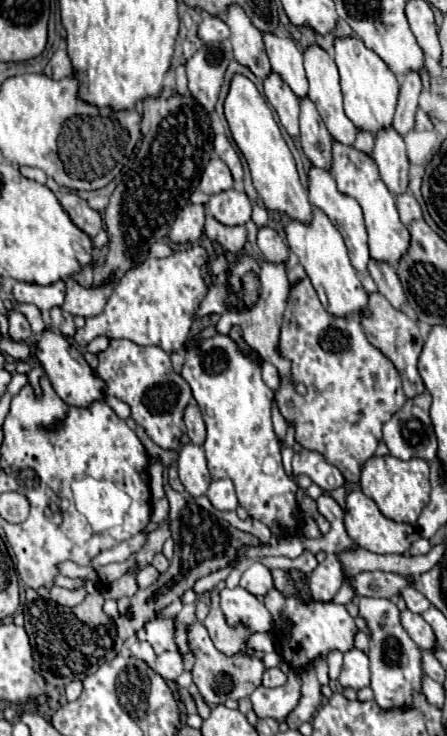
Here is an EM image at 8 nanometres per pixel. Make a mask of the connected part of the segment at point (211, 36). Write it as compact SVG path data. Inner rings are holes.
M207 16L207 18L203 18L203 22L199 26L199 38L205 44L223 40L223 38L227 38L227 24L219 16Z

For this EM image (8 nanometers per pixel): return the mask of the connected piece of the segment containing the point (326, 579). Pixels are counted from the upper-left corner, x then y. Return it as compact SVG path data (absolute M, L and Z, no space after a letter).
M327 554L327 560L319 562L317 568L309 575L313 600L329 602L341 588L341 580L343 580L343 572L341 572L341 564L337 564L337 556Z

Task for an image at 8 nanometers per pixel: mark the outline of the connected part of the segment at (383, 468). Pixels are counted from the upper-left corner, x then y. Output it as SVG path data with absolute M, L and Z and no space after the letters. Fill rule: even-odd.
M371 456L361 468L361 490L365 496L375 500L381 514L395 522L413 522L419 512L429 502L429 480L427 480L429 464L421 458L399 460L395 456Z

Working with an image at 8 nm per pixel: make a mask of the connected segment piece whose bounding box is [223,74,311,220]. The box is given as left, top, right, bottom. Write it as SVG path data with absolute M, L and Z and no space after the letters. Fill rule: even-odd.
M233 74L223 110L225 110L225 118L233 134L233 140L249 164L253 186L259 198L263 200L265 208L283 212L293 220L309 220L311 204L307 200L305 188L299 182L299 174L297 174L291 150L281 136L281 130L273 118L273 112L265 104L257 86L247 76Z

